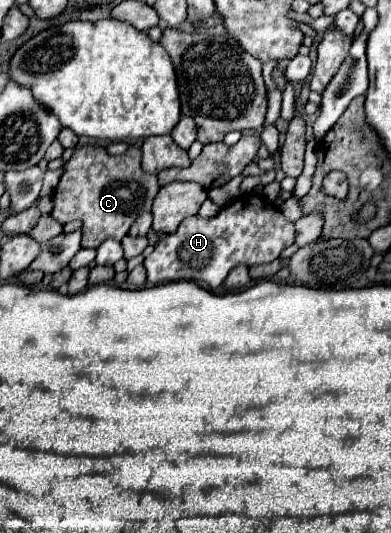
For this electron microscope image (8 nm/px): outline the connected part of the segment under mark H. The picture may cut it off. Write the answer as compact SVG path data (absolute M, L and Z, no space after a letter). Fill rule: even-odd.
M255 193L241 195L223 207L215 217L187 217L175 233L165 235L155 245L153 253L145 257L143 265L147 269L147 283L159 285L169 281L199 281L209 289L217 289L233 267L271 263L293 241L295 227L285 221L279 209Z

